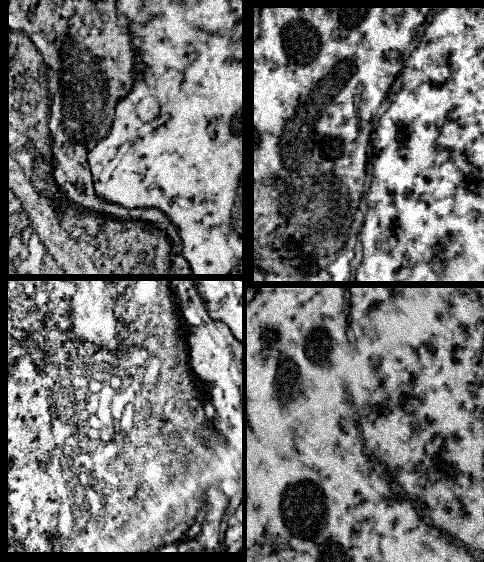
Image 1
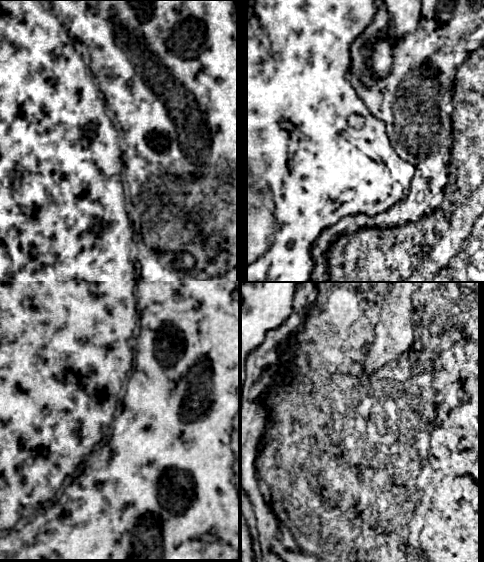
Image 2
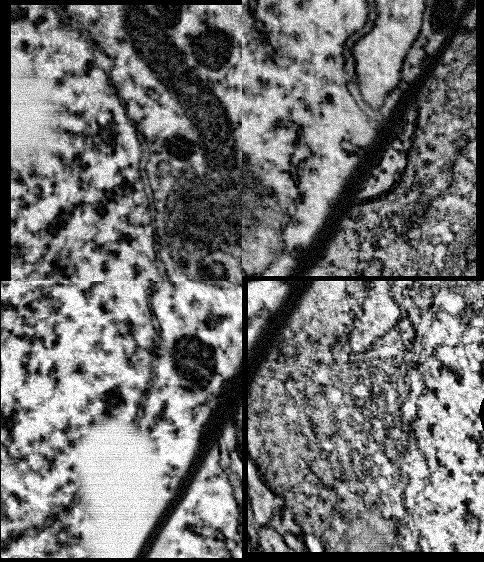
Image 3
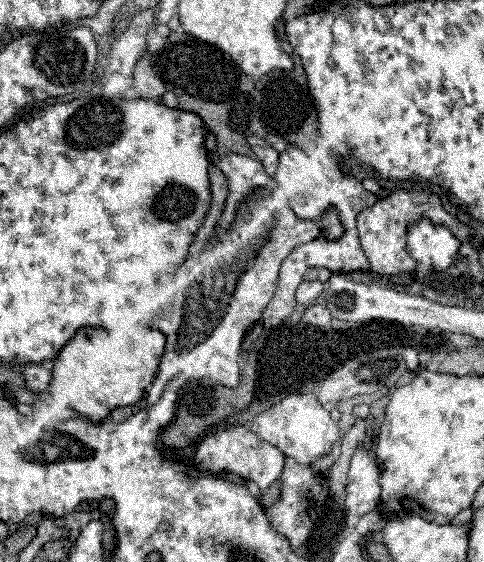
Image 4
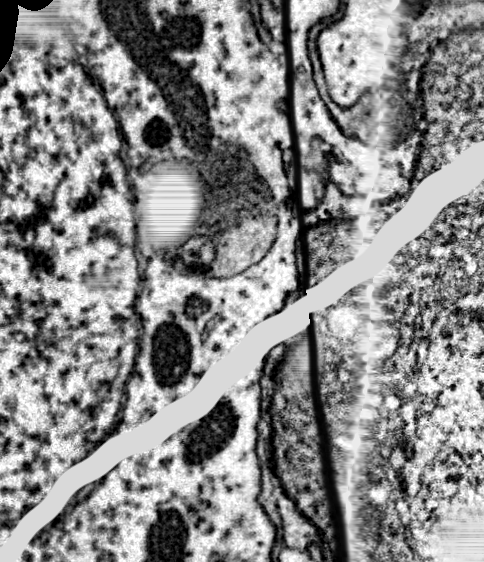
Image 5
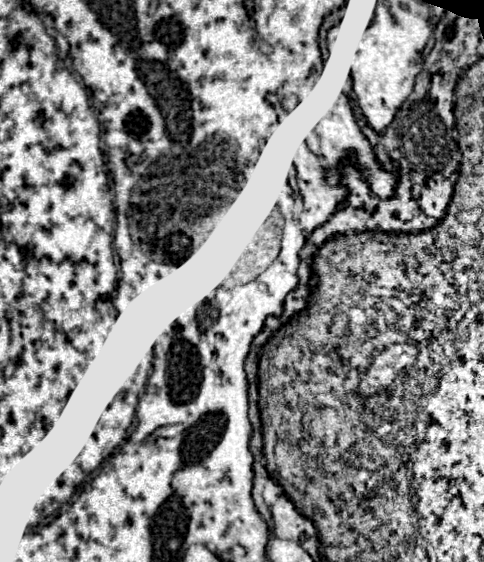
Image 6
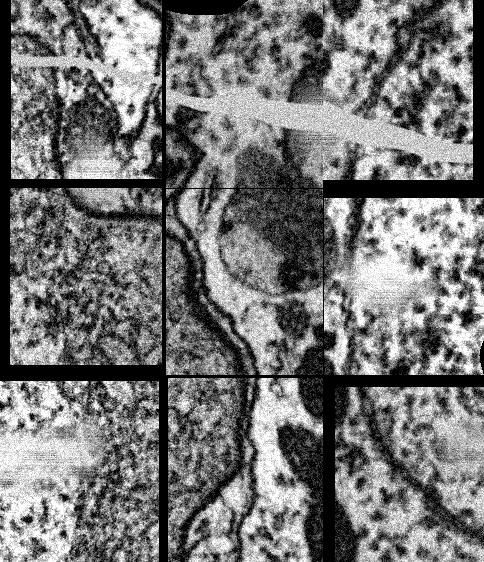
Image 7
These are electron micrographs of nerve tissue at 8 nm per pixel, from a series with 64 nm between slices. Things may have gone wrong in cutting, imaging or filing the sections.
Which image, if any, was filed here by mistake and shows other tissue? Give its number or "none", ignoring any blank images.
4

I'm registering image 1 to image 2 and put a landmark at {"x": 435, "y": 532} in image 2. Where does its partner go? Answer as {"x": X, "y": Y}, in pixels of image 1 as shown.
{"x": 55, "y": 516}

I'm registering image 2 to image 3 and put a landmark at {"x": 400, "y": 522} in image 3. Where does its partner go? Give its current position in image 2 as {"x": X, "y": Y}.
{"x": 399, "y": 540}

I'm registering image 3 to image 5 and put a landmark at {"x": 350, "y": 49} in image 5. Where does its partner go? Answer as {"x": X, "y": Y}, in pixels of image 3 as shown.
{"x": 377, "y": 56}

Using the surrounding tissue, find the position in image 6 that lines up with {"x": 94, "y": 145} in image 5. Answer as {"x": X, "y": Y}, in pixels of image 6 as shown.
{"x": 75, "y": 133}

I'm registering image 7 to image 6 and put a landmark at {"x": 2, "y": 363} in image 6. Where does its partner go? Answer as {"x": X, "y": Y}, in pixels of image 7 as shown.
{"x": 478, "y": 395}

